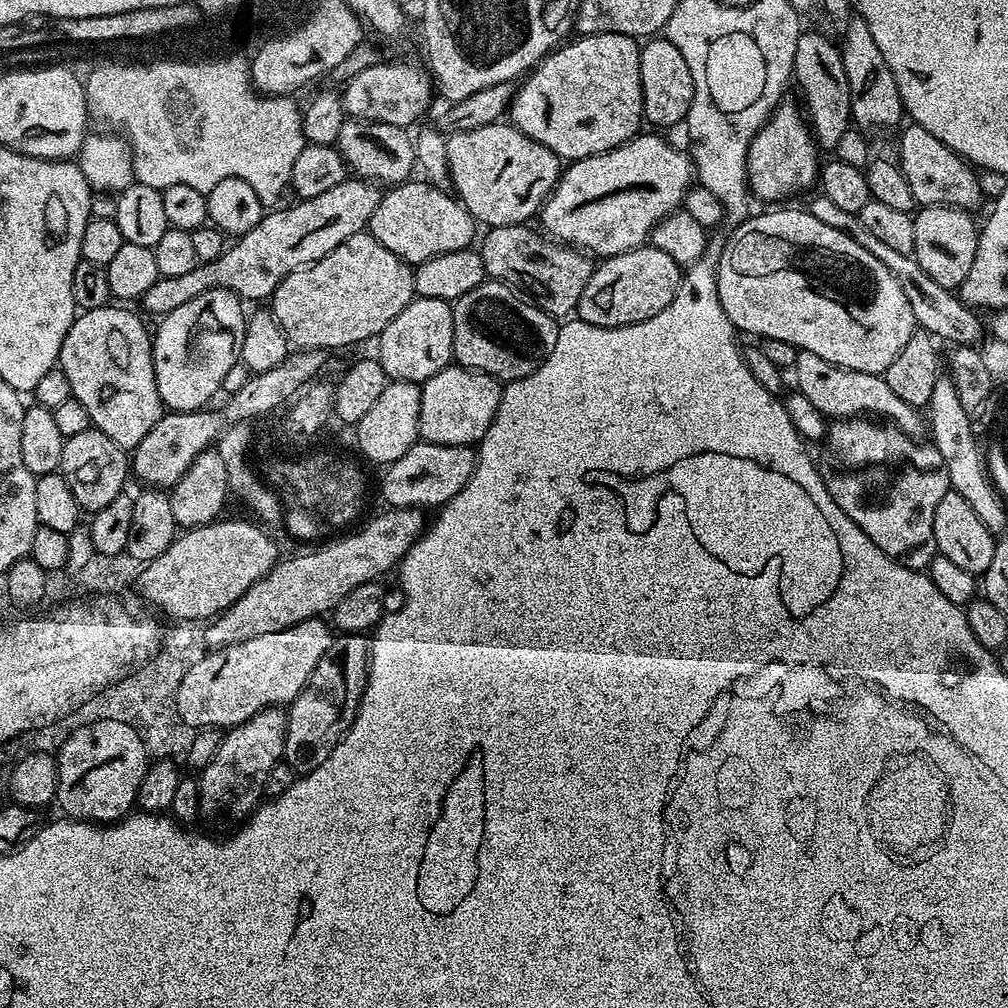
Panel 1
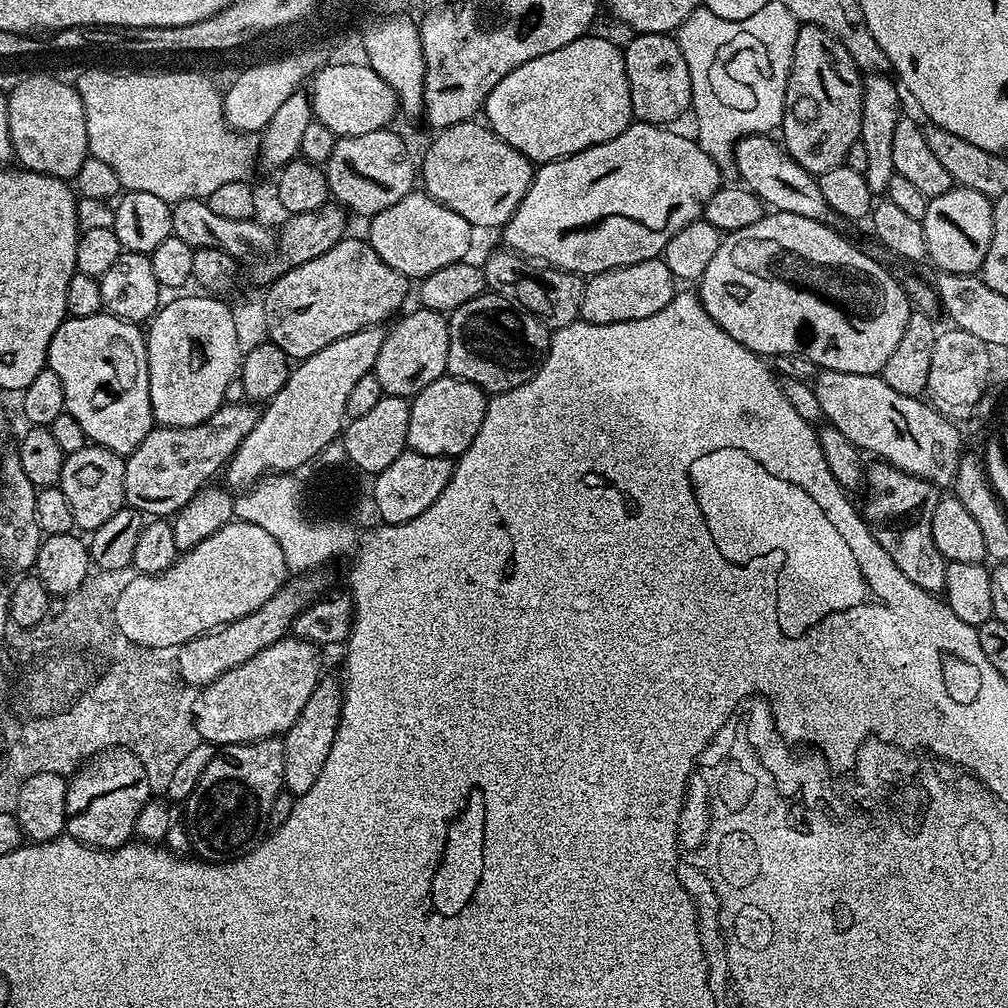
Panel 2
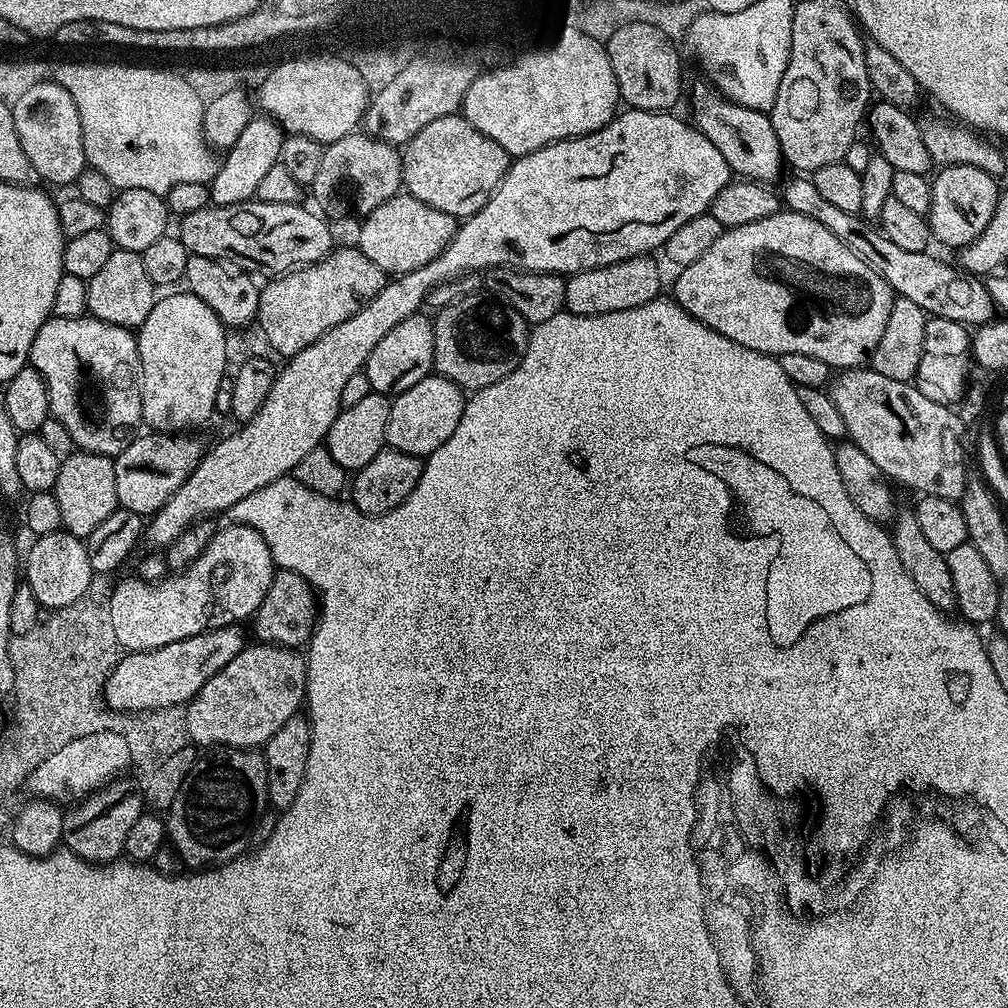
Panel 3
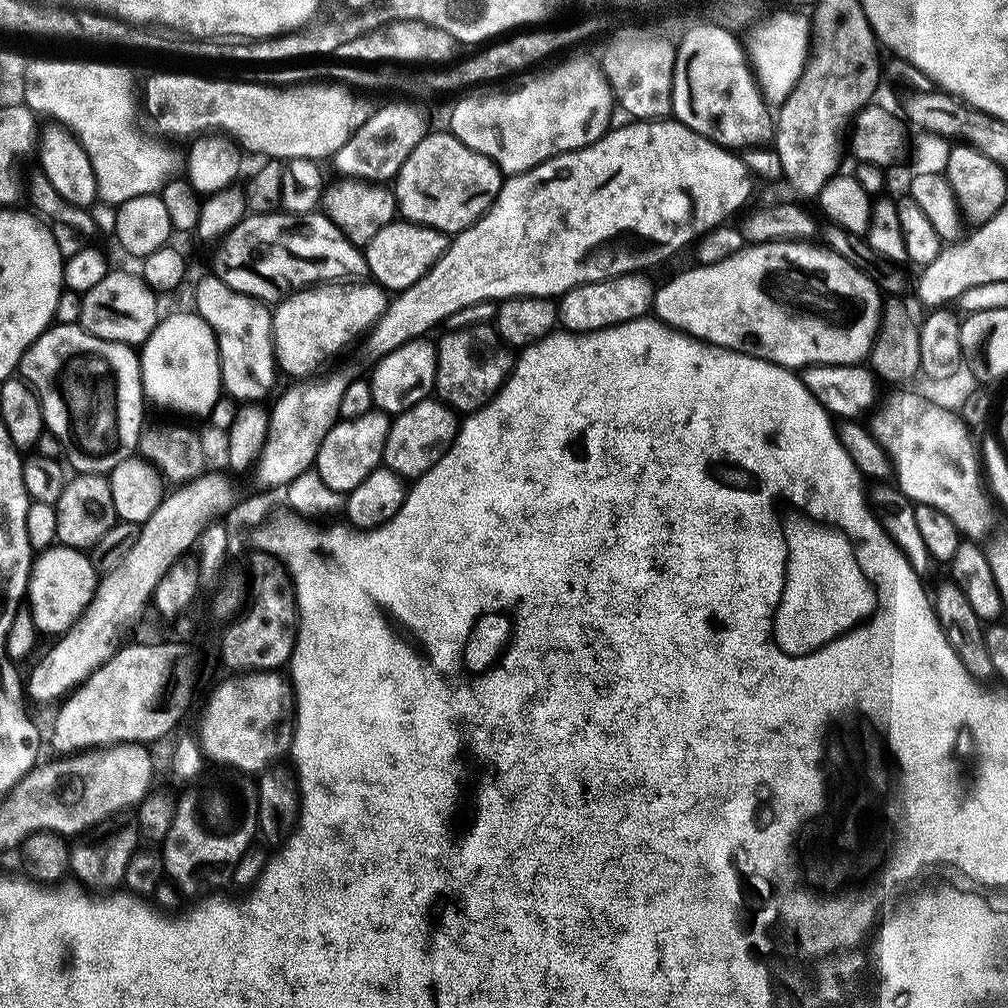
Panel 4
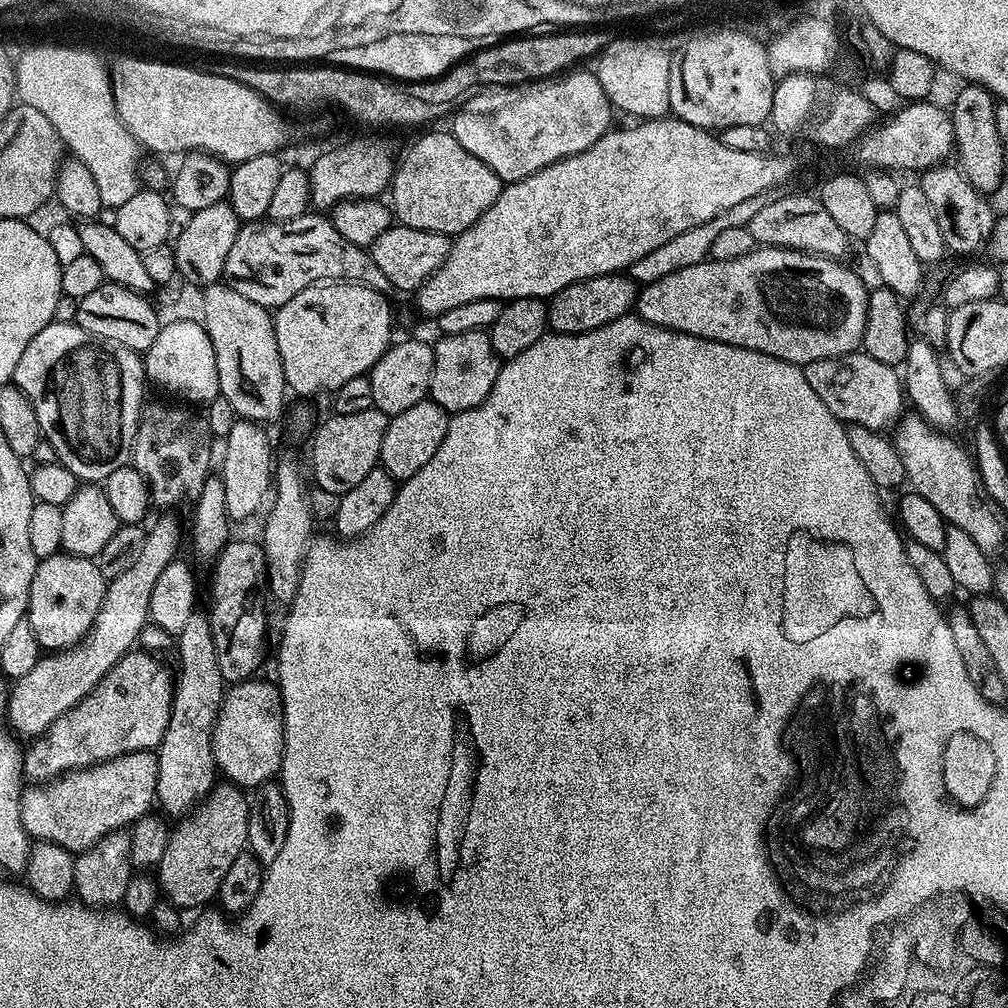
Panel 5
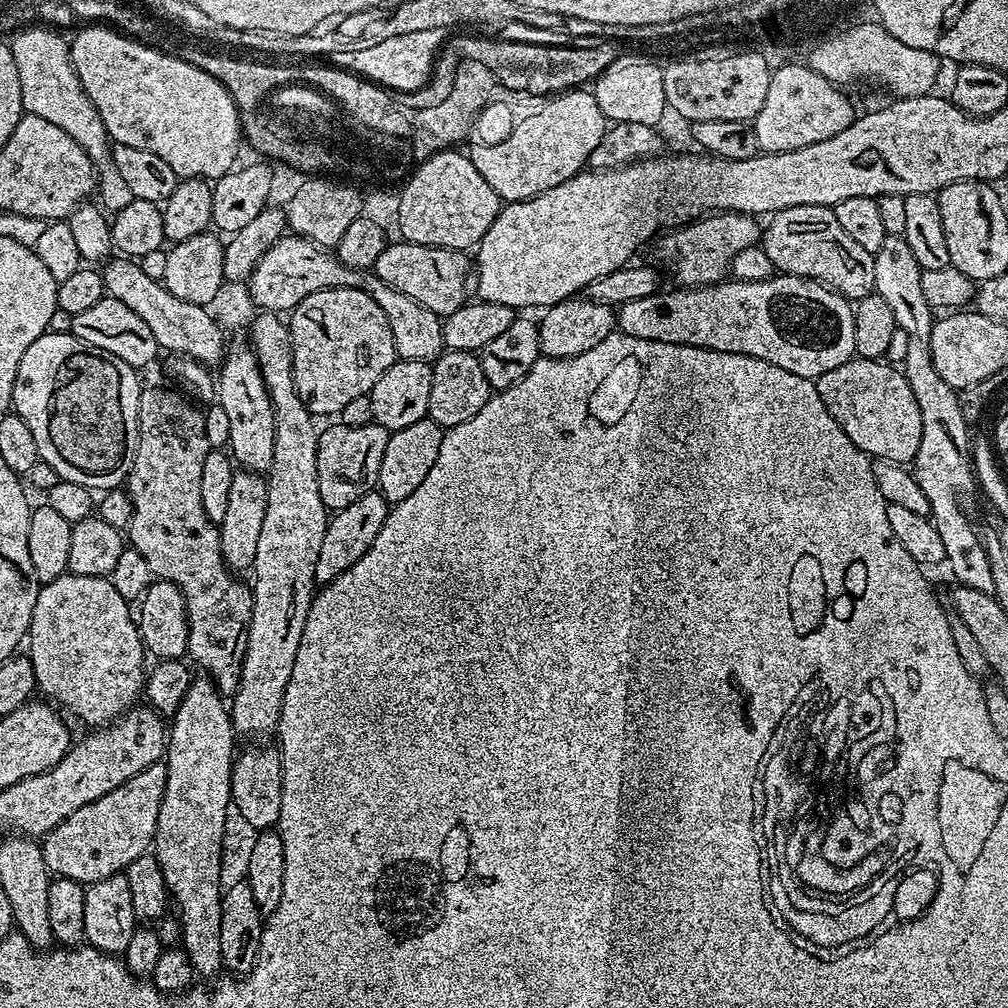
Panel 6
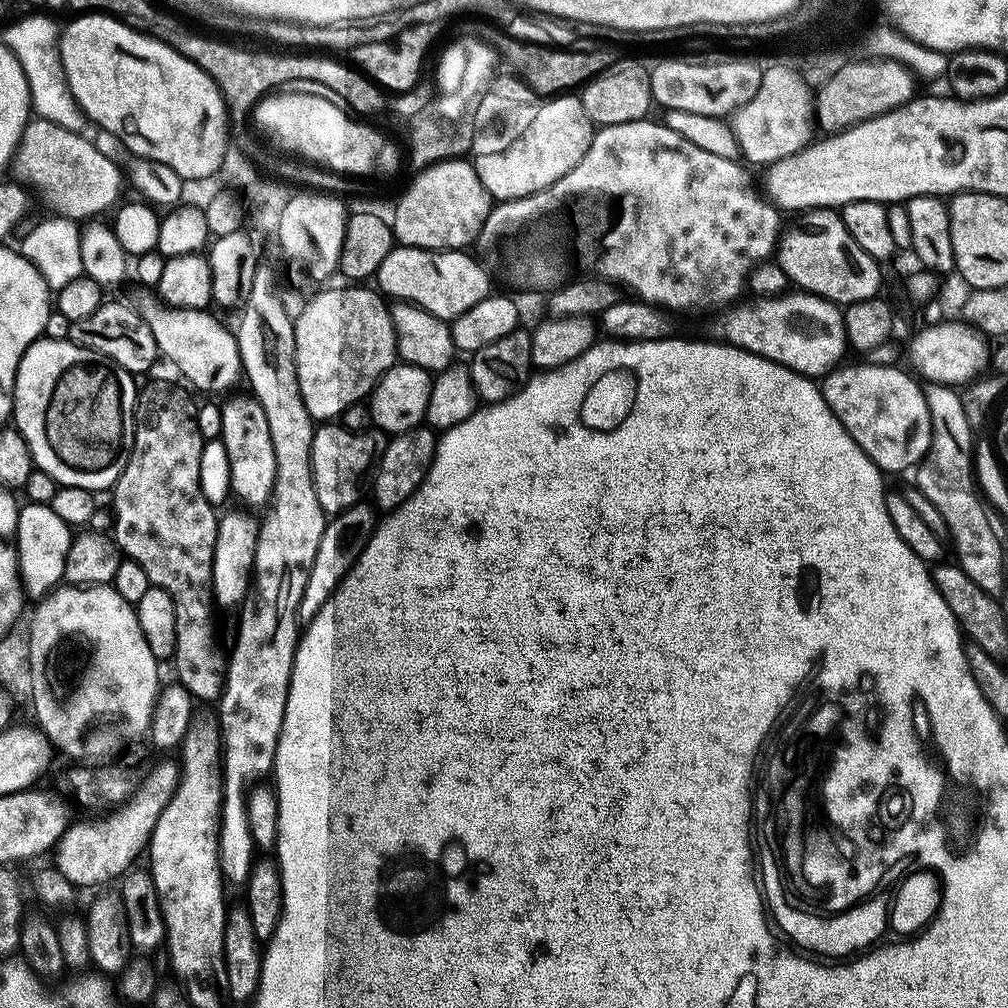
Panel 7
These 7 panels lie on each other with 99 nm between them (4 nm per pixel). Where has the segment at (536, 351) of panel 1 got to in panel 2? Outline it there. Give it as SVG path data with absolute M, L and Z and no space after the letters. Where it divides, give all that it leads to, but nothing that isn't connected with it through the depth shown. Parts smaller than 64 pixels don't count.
M491 290L466 302L466 306L458 306L458 310L447 317L447 322L450 334L447 375L474 382L488 394L522 386L522 382L540 369L540 363L548 355L548 327L537 316L531 316Z

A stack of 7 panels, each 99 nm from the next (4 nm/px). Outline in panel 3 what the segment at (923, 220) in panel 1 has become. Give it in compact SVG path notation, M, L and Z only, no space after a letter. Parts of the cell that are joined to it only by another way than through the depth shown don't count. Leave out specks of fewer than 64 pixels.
M968 165L941 167L935 176L931 181L932 206L926 217L932 239L937 245L963 250L980 237L986 226L990 226L990 218L994 218L994 210L1000 201L1001 185L996 185L999 184L997 177Z

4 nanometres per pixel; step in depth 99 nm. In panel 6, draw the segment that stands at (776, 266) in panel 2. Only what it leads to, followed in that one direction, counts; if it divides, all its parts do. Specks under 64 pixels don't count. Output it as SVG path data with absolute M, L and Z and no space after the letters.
M773 274L765 280L738 280L725 278L715 284L702 284L699 286L676 286L673 292L659 290L644 298L634 298L619 305L616 312L616 323L619 331L630 334L634 338L646 338L654 342L670 342L671 344L685 344L686 346L698 346L709 348L719 352L733 352L734 354L746 354L759 360L770 362L774 366L782 366L782 370L790 370L790 374L798 374L810 381L819 380L826 370L834 370L834 366L842 366L847 360L856 356L854 346L854 308L853 305L840 292L829 288L827 284L821 284L818 280L812 280L808 276L791 276L789 274Z

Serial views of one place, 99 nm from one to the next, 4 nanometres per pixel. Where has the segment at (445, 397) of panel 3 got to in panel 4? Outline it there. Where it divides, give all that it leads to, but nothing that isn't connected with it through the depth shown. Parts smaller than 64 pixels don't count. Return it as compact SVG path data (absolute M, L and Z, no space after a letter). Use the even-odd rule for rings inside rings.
M429 398L410 406L392 420L390 430L386 434L383 467L397 472L401 478L421 476L438 458L446 454L446 450L454 442L458 416L439 398ZM409 476L409 477L408 477Z

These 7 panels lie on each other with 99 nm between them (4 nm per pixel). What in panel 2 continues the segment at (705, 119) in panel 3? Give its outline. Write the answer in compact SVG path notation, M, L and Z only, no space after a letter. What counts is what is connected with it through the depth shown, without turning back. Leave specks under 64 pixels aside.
M768 134L743 136L736 143L734 153L734 172L740 175L743 187L747 188L769 209L790 214L802 214L802 218L814 218L818 222L828 224L830 213L826 198L822 198L820 182L812 173L807 172L794 158L784 151L779 143L772 141Z

